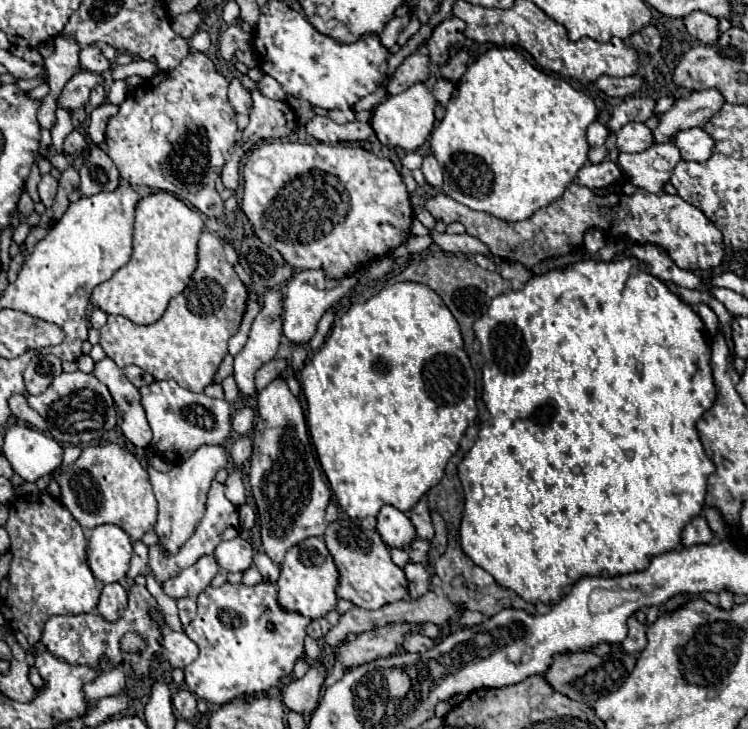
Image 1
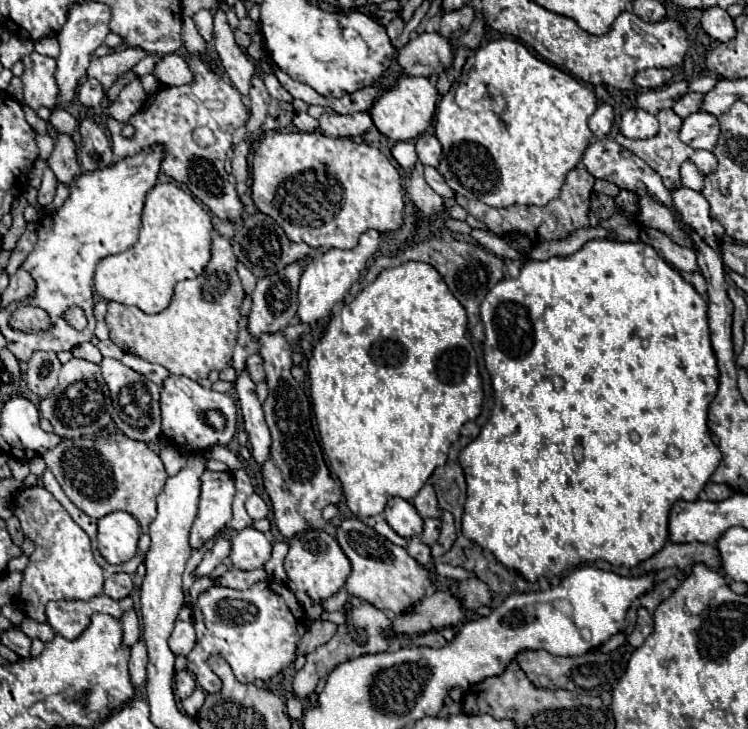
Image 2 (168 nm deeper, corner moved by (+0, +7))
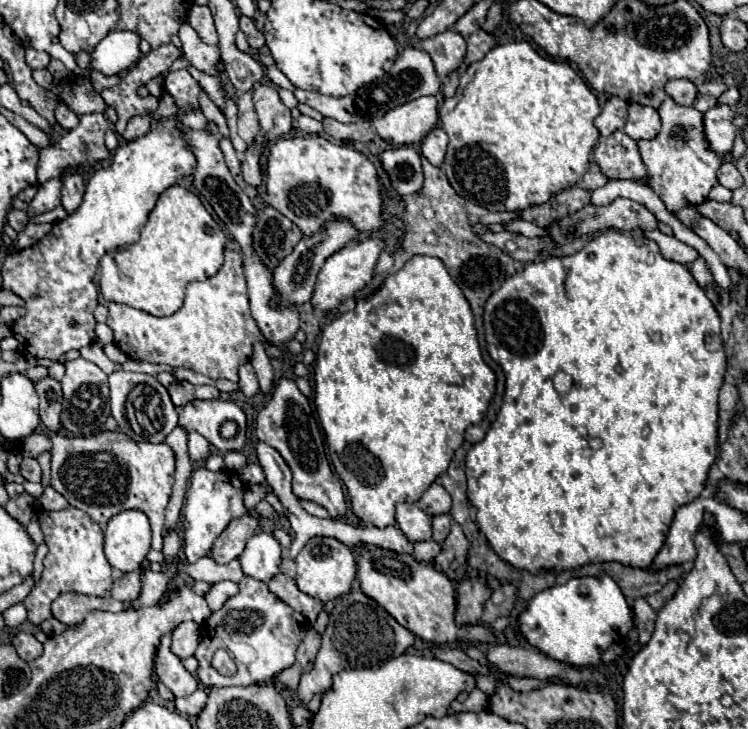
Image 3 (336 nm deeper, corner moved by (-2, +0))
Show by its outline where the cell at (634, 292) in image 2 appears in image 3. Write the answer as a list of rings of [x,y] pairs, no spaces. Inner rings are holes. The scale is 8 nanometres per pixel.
[[[608,230],[604,232],[602,236],[590,240],[580,252],[572,254],[572,256],[554,256],[554,258],[548,258],[548,260],[536,260],[536,262],[530,262],[526,264],[526,268],[522,270],[522,274],[514,274],[510,276],[486,302],[484,306],[484,332],[486,332],[486,348],[492,356],[492,360],[496,364],[500,364],[500,368],[504,370],[504,376],[506,376],[506,392],[504,392],[504,402],[502,402],[502,408],[498,412],[498,418],[492,422],[486,438],[478,444],[474,444],[468,454],[466,454],[466,478],[468,478],[468,500],[472,502],[472,506],[476,508],[476,524],[480,528],[480,532],[486,536],[486,540],[490,542],[492,550],[508,564],[512,564],[514,568],[520,568],[520,570],[528,570],[530,574],[536,574],[540,570],[550,570],[550,572],[564,572],[564,570],[572,570],[572,568],[580,568],[584,564],[600,564],[600,562],[620,562],[624,566],[632,566],[632,568],[648,568],[652,564],[652,560],[656,558],[658,550],[662,548],[664,540],[666,540],[666,532],[672,524],[672,518],[674,518],[674,512],[676,508],[680,508],[682,504],[688,504],[688,502],[694,502],[700,492],[704,490],[704,482],[708,478],[708,470],[710,466],[716,462],[716,428],[718,428],[718,390],[724,382],[724,374],[726,374],[726,354],[724,354],[724,344],[722,344],[722,338],[720,338],[720,316],[714,308],[714,304],[708,300],[706,292],[696,284],[696,280],[692,278],[692,274],[686,270],[686,266],[678,264],[678,262],[670,262],[666,258],[662,258],[656,242],[650,242],[646,238],[634,238],[634,236],[626,236],[618,230]],[[558,370],[564,370],[566,374],[570,374],[574,378],[574,384],[572,384],[572,390],[564,396],[560,396],[556,390],[554,390],[554,384],[552,384],[552,376],[558,372]],[[592,438],[600,438],[602,440],[602,446],[598,450],[592,450],[590,448],[590,440]]]

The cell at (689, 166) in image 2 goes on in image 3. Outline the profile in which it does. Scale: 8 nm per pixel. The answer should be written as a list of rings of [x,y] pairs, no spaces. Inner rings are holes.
[[[718,184],[713,187],[710,191],[710,199],[717,202],[730,202],[732,198],[732,191],[724,188],[722,185]]]

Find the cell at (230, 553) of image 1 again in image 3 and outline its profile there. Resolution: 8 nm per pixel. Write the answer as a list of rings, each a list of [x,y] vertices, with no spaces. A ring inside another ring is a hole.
[[[254,534],[246,542],[246,548],[238,560],[246,576],[270,582],[270,578],[274,578],[280,572],[280,544],[272,538],[272,534]]]

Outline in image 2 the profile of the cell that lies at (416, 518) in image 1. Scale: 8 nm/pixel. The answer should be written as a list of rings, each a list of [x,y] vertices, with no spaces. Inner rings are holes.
[[[426,483],[418,495],[412,499],[414,507],[418,509],[418,513],[426,519],[426,517],[440,517],[440,509],[438,509],[438,501],[436,501],[436,493],[434,487],[430,483]]]

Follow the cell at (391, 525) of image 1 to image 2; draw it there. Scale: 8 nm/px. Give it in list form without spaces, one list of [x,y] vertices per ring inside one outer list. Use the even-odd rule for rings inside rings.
[[[392,497],[388,501],[388,505],[386,505],[384,517],[386,517],[388,525],[404,539],[410,539],[414,535],[422,535],[424,519],[418,515],[414,505],[408,503],[406,499]]]

